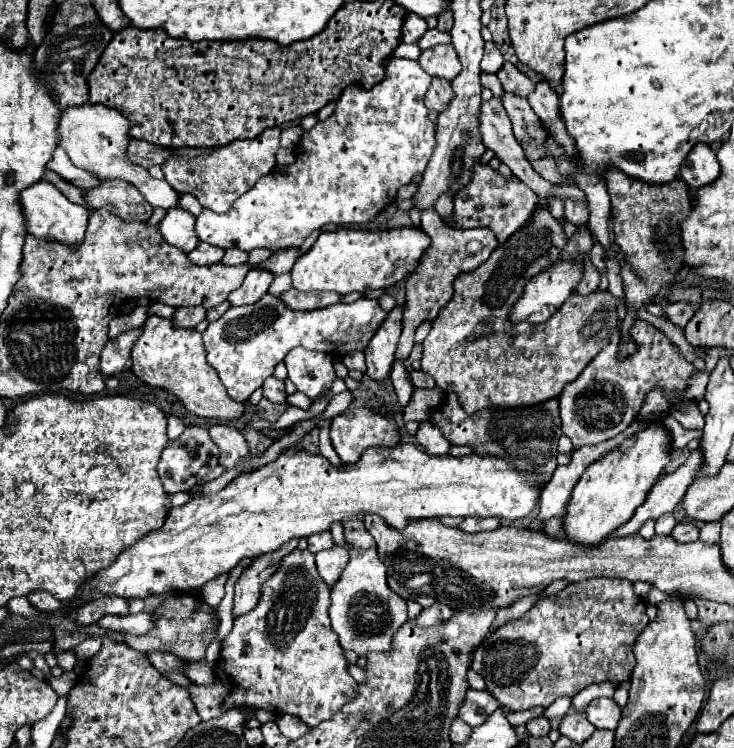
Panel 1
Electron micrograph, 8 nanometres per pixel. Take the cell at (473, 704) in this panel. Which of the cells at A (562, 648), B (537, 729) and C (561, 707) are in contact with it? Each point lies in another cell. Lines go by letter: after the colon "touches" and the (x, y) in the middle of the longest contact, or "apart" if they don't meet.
A: touches (494, 696)
B: apart
C: apart

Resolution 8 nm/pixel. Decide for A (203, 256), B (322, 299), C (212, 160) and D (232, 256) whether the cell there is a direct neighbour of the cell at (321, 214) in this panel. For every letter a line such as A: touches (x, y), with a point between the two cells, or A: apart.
A: touches (213, 245)
B: apart
C: touches (240, 195)
D: touches (237, 249)

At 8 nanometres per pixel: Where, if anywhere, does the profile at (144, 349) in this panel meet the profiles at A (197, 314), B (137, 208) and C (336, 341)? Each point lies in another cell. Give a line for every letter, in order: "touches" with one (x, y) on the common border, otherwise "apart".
A: touches (180, 327)
B: apart
C: touches (217, 373)

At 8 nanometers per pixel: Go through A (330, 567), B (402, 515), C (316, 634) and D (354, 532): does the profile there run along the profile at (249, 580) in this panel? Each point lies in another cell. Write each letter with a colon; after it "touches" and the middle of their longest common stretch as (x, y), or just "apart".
A: apart
B: touches (277, 549)
C: touches (264, 583)
D: apart

